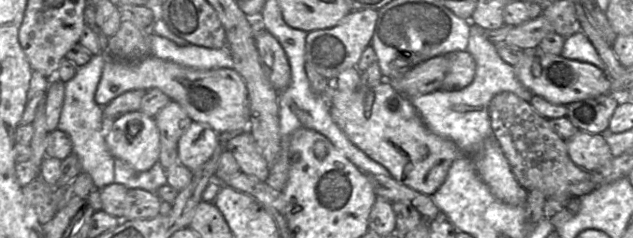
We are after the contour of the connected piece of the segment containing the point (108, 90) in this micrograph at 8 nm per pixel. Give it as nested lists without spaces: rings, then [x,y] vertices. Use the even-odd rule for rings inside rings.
[[[147,56],[137,62],[134,58],[126,60],[133,61],[133,63],[109,57],[106,59],[94,96],[99,106],[106,106],[114,98],[127,91],[147,91],[158,88],[172,101],[179,103],[192,121],[208,124],[218,134],[247,131],[250,121],[248,90],[245,81],[234,68],[198,70],[155,56]]]

